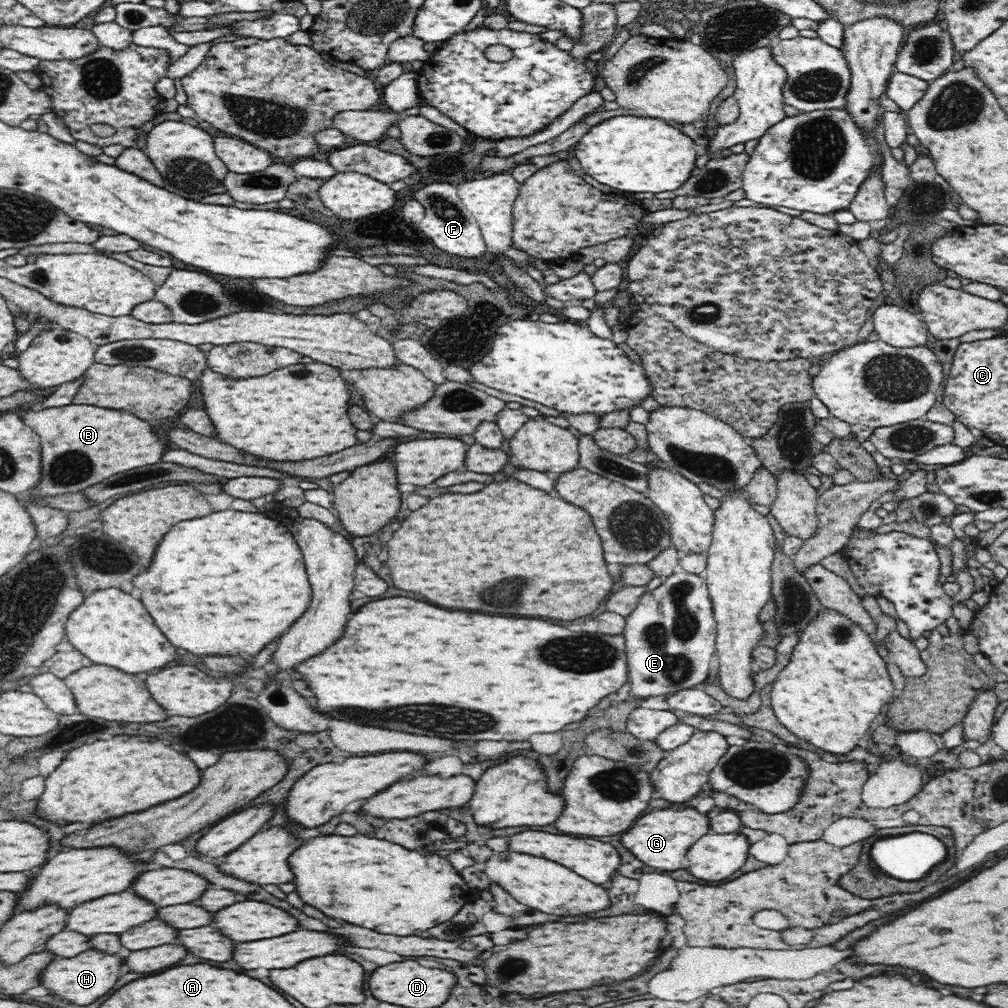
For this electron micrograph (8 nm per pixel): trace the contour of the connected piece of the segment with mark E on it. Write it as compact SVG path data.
M678 569L661 586L640 597L638 606L626 617L622 635L625 638L627 672L632 680L629 699L649 699L656 696L668 699L668 696L673 696L680 690L699 687L708 678L710 660L716 652L717 637L717 623L706 578Z

